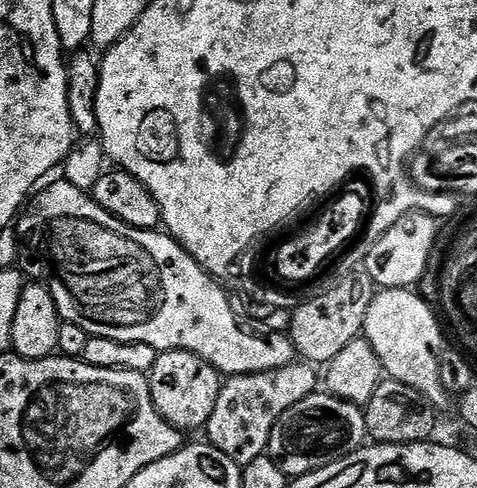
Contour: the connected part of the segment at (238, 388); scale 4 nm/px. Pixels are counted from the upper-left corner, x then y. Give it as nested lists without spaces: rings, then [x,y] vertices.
[[[293,362],[278,370],[262,370],[254,374],[229,376],[221,383],[220,393],[214,402],[214,414],[210,414],[206,425],[207,443],[212,444],[226,458],[241,466],[254,462],[254,458],[265,455],[270,442],[272,428],[302,398],[317,391],[317,369],[308,362]]]

